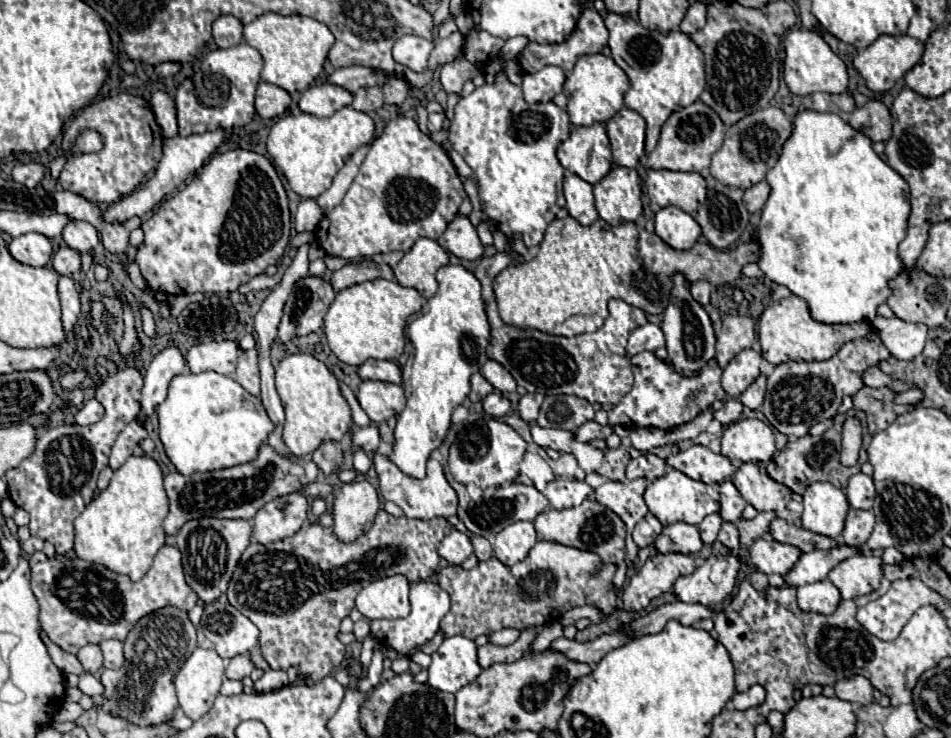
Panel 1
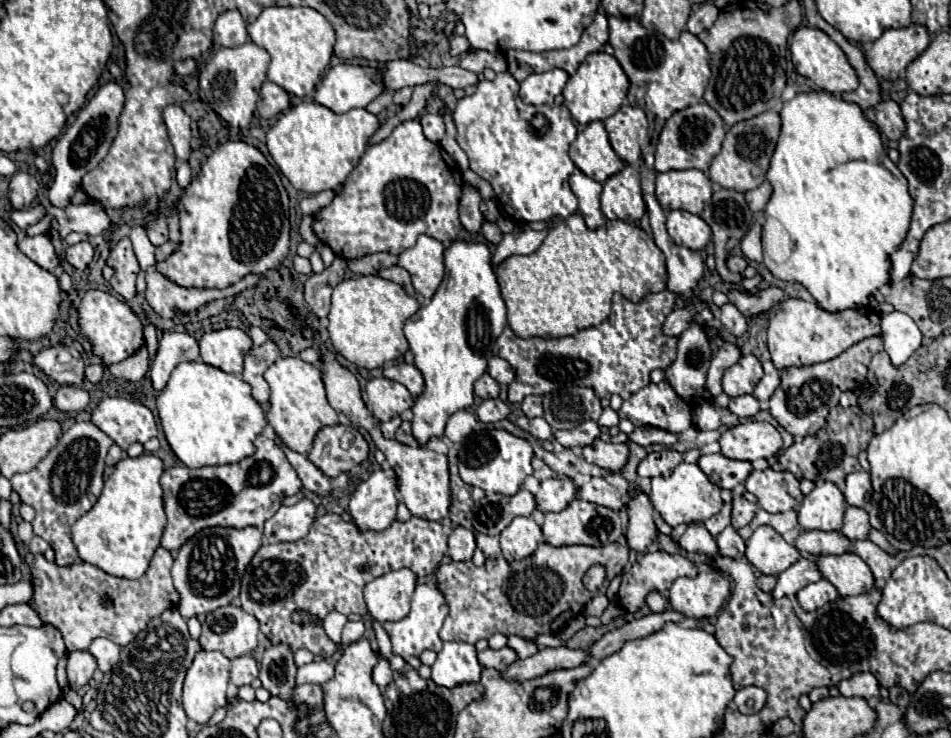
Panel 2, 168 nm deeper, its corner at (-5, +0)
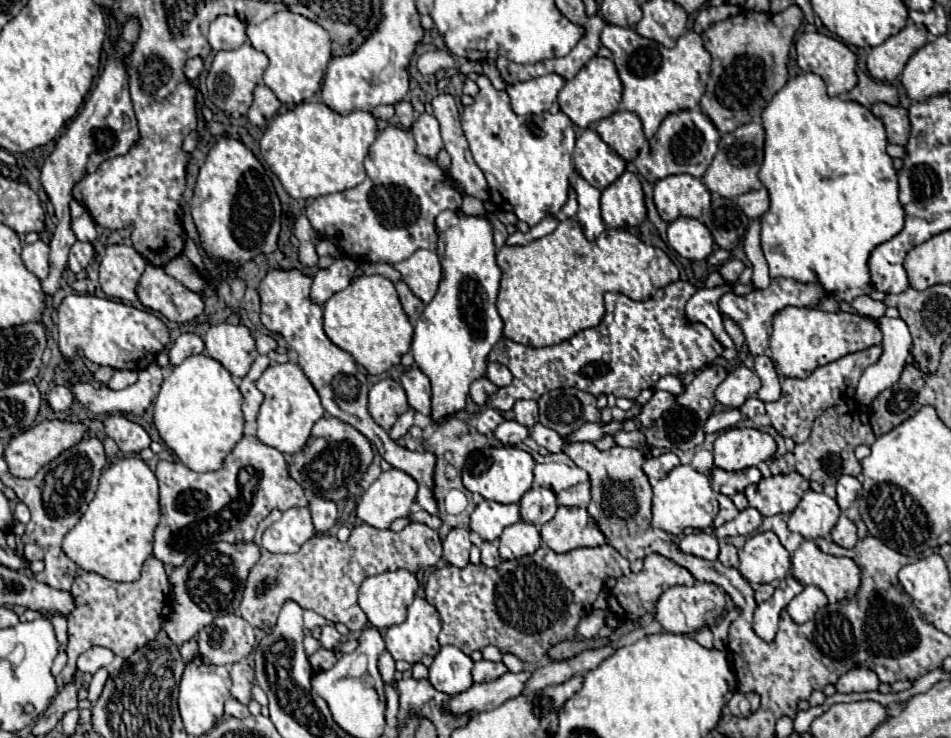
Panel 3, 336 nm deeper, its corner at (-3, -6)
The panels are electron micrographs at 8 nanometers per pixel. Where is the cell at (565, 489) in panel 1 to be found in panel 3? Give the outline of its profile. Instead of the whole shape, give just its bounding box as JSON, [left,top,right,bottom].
[520,486,558,526]

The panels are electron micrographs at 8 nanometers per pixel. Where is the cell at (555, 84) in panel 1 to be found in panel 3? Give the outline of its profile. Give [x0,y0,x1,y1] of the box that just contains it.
[506,74,564,116]

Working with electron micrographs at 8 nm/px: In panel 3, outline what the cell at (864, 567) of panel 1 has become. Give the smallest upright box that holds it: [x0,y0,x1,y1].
[790,540,860,604]

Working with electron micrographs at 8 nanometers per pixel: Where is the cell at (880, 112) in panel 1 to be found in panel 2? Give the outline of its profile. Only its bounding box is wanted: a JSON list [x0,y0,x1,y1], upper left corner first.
[864,100,904,140]

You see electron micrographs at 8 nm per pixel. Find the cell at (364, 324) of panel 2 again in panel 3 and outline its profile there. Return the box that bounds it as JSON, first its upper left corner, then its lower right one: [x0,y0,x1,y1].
[322,276,414,374]

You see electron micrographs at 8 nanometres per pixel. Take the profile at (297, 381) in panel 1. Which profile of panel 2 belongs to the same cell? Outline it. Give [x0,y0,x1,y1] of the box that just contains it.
[264,358,338,454]

